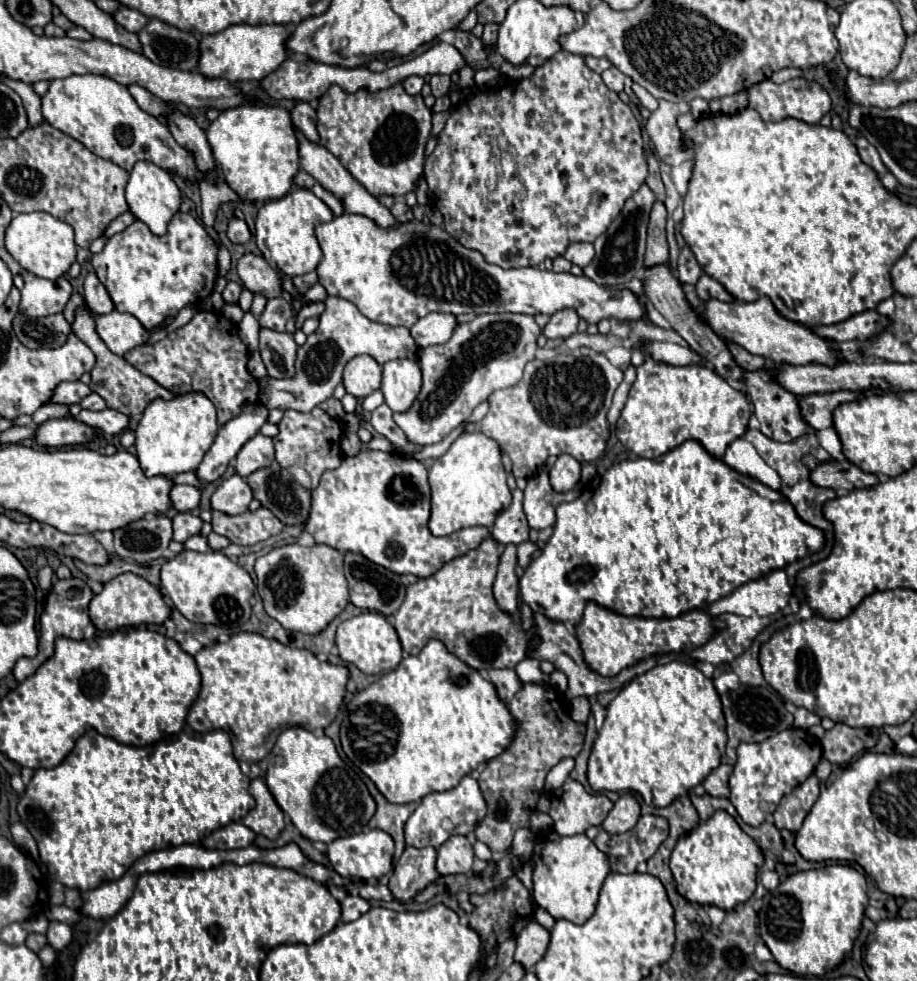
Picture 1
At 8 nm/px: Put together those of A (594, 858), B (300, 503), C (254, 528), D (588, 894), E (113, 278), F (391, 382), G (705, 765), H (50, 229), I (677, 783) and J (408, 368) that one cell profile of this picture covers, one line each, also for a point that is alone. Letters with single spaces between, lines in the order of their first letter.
A D
B
C
E
F J
G I
H

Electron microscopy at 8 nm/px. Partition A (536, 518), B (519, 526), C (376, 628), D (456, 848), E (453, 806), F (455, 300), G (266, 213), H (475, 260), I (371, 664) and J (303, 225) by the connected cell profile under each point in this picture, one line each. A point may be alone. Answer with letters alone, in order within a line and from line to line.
A
B
C I
D
E
F H
G J

